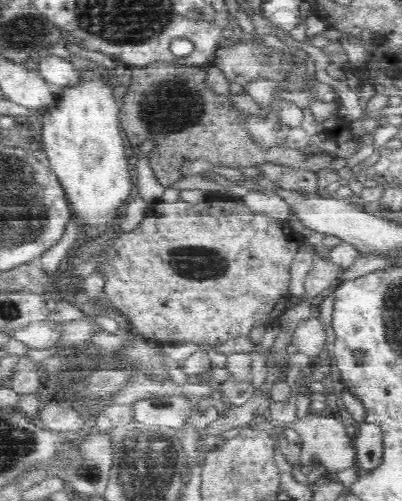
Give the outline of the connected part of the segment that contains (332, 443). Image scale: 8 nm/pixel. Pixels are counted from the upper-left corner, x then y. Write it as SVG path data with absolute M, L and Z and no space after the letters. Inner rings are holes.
M307 413L299 421L288 425L293 428L302 439L302 464L310 464L313 457L318 459L321 471L340 472L356 463L356 451L353 439L345 430L345 422L336 415L322 415L321 413Z

